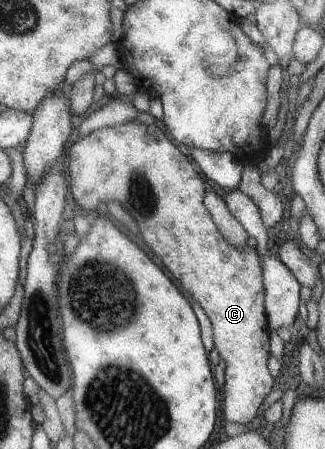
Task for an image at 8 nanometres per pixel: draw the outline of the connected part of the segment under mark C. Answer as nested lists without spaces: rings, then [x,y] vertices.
[[[129,120],[115,127],[95,129],[75,141],[68,157],[69,187],[77,205],[86,212],[93,212],[97,211],[100,202],[105,205],[111,199],[119,201],[135,219],[145,245],[149,245],[159,263],[175,277],[187,295],[197,301],[199,309],[203,309],[211,323],[215,351],[225,361],[221,413],[226,422],[245,425],[251,421],[274,385],[267,369],[270,330],[264,311],[263,277],[256,249],[233,247],[223,239],[203,205],[203,179],[199,178],[198,170],[186,152],[179,151],[178,145],[167,139],[160,124],[144,125]]]

